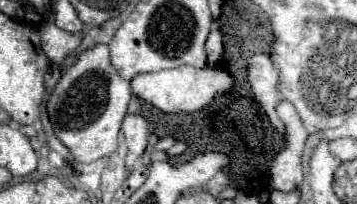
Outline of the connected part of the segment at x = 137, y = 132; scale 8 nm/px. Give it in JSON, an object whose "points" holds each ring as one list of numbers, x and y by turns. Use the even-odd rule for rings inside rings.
{"points":[[127,114,121,124,121,132,127,140,127,168,133,166,133,162,145,152,147,138,149,138,149,122,139,114]]}

